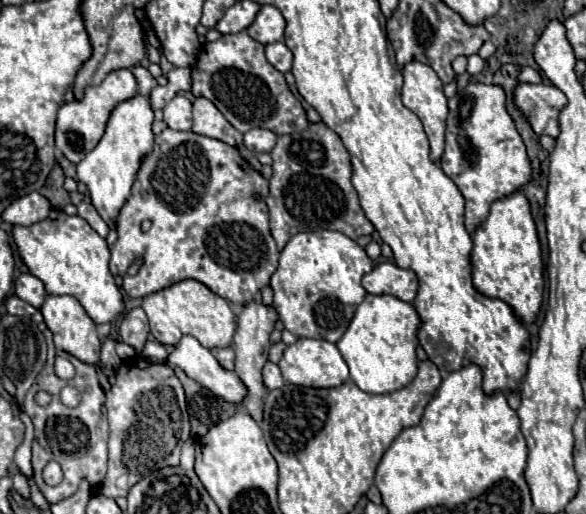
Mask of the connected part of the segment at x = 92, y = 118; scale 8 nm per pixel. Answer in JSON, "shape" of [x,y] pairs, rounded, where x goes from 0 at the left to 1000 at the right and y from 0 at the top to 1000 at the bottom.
{"shape":[[[220,134],[189,138],[169,165],[145,169],[138,189],[125,189],[121,196],[108,196],[97,216],[97,247],[94,247],[94,282],[121,317],[135,317],[176,267],[179,239],[186,232],[189,212],[234,181],[234,158]]]}

